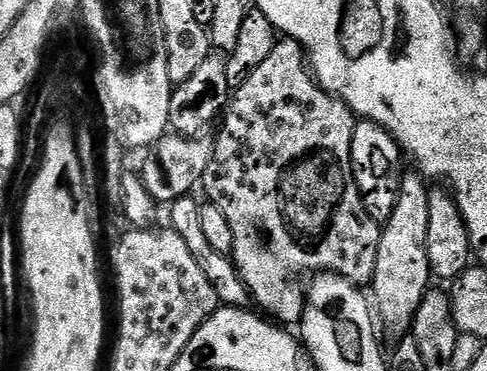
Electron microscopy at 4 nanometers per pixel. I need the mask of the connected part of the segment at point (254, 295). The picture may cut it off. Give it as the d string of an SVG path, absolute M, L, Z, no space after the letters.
M282 37L278 41L277 47L271 52L271 56L267 56L267 60L263 60L263 64L259 64L259 68L255 68L255 72L251 72L251 76L247 76L243 85L232 91L229 105L225 107L223 117L216 127L216 130L218 129L217 138L212 139L213 155L207 164L207 172L201 177L201 186L203 191L205 190L206 196L209 197L206 199L212 206L219 208L223 212L223 216L227 216L227 224L231 224L231 232L233 233L231 257L233 263L237 265L237 271L243 284L249 289L252 305L258 311L266 310L266 312L261 312L289 328L296 327L300 323L305 311L305 290L303 286L297 283L301 274L309 274L308 276L316 276L320 273L337 274L358 288L368 287L373 281L375 256L379 256L381 226L375 220L371 220L371 216L367 216L367 208L363 208L361 193L353 179L351 136L354 125L355 115L353 111L344 102L333 97L332 94L328 94L327 91L322 90L317 85L307 65L305 52L301 49L301 45L293 38Z

